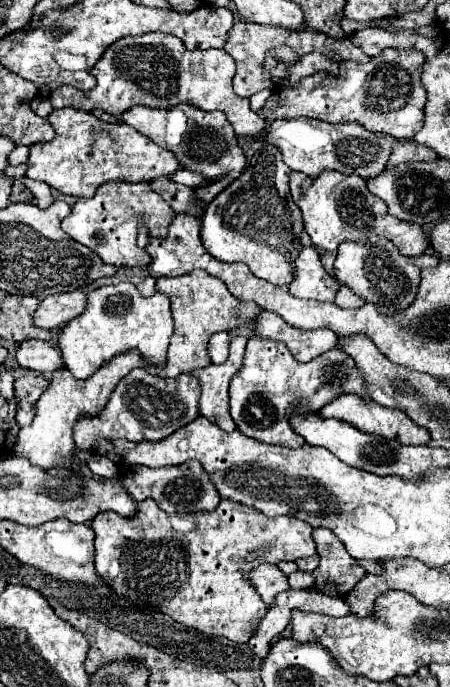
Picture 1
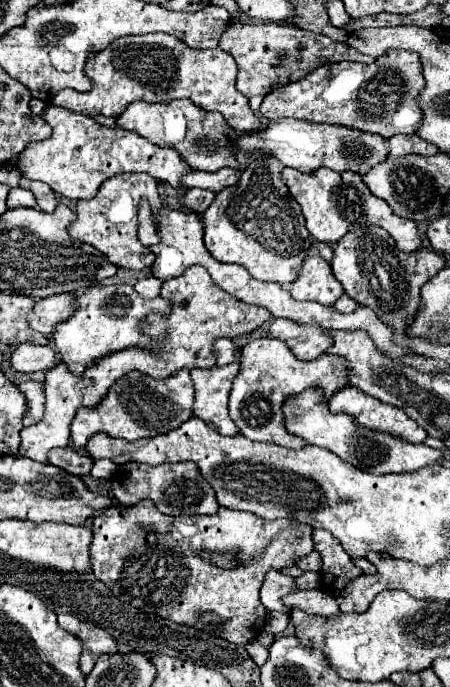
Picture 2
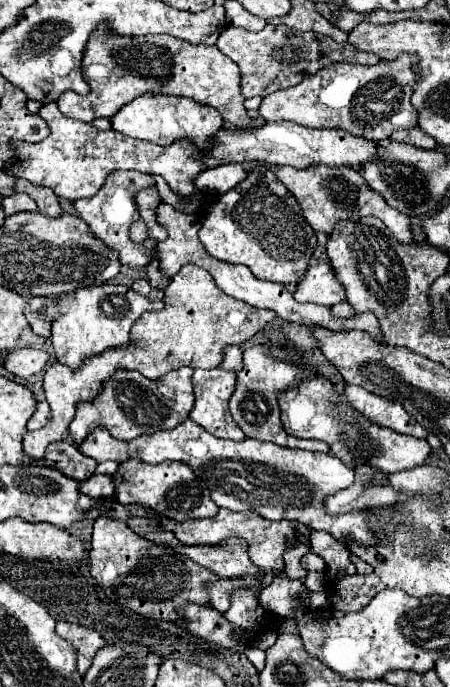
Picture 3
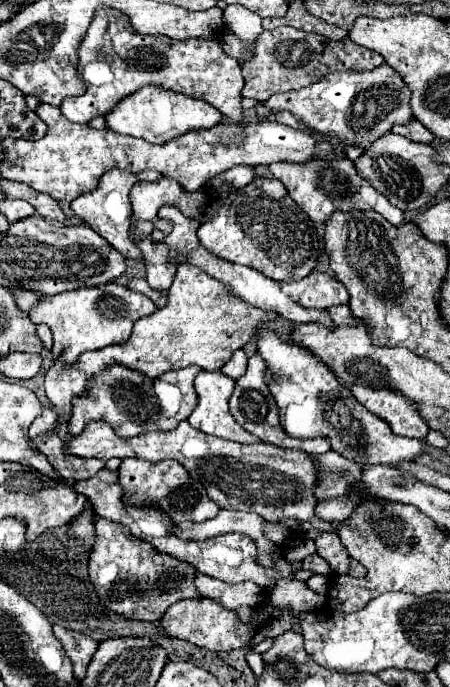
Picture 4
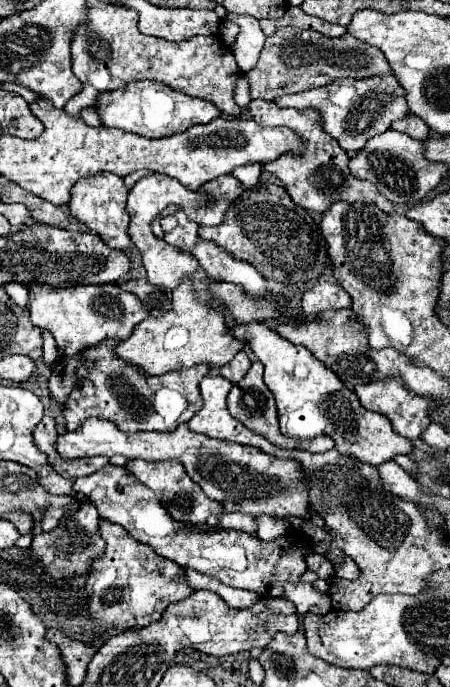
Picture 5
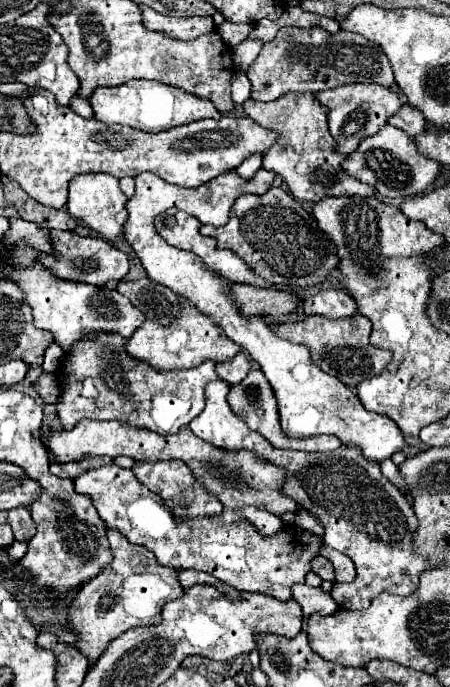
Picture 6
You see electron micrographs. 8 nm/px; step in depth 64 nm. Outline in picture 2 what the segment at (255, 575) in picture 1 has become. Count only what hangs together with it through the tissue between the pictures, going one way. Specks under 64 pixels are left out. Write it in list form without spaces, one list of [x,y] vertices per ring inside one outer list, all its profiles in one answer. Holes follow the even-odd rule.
[[[270,570],[264,578],[264,584],[260,588],[260,602],[262,606],[268,610],[268,612],[288,612],[288,608],[284,608],[282,604],[282,598],[286,594],[292,594],[296,592],[296,582],[282,574],[282,572],[276,572],[276,570]]]

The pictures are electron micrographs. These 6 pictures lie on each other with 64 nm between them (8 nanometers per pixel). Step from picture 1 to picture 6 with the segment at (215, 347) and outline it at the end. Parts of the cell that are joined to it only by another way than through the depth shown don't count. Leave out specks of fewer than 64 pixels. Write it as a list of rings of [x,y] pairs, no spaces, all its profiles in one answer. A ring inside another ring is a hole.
[[[238,352],[232,360],[226,360],[226,362],[218,362],[216,364],[216,372],[220,376],[220,380],[228,382],[228,384],[238,384],[242,382],[248,372],[250,372],[250,362],[248,358],[244,356],[244,352]]]

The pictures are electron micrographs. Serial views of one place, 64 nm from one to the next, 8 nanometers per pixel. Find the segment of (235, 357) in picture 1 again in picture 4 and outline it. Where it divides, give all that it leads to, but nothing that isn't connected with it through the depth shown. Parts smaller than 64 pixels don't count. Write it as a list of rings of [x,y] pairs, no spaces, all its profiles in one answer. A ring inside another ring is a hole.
[[[200,372],[196,376],[196,392],[200,398],[198,408],[188,418],[190,426],[204,434],[212,434],[234,442],[260,442],[260,438],[246,432],[228,412],[228,398],[234,390],[234,380],[222,372]]]

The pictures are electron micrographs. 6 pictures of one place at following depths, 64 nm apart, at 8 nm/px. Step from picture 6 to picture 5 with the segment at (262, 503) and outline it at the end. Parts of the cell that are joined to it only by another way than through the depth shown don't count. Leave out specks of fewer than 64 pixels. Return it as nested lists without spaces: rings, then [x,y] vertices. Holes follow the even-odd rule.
[[[88,418],[74,432],[66,432],[56,438],[56,450],[64,460],[86,456],[122,454],[126,458],[142,458],[150,462],[180,460],[188,476],[200,484],[204,494],[224,506],[226,512],[244,514],[268,514],[276,518],[308,518],[308,490],[302,482],[300,464],[294,460],[280,460],[264,454],[252,446],[240,446],[232,442],[220,442],[192,432],[186,424],[180,424],[174,432],[120,432],[110,420]]]

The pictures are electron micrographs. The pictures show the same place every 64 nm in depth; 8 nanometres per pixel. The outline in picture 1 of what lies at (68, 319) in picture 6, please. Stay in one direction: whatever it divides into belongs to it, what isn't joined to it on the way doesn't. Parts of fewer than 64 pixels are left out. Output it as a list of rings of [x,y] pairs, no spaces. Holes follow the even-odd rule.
[[[122,282],[116,286],[102,286],[86,294],[86,310],[60,328],[58,348],[62,352],[64,366],[76,378],[92,376],[100,364],[130,350],[140,352],[152,366],[162,368],[166,364],[166,348],[172,332],[170,298],[160,292],[144,298],[134,284]]]

